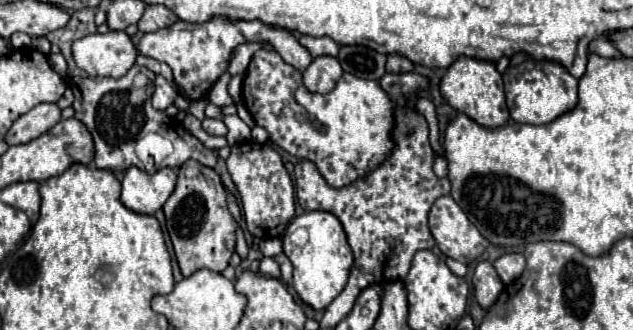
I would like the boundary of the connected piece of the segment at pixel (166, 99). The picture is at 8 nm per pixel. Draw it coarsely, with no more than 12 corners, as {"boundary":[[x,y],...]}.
{"boundary":[[161,74],[151,96],[157,110],[165,110],[177,98],[173,86]]}

